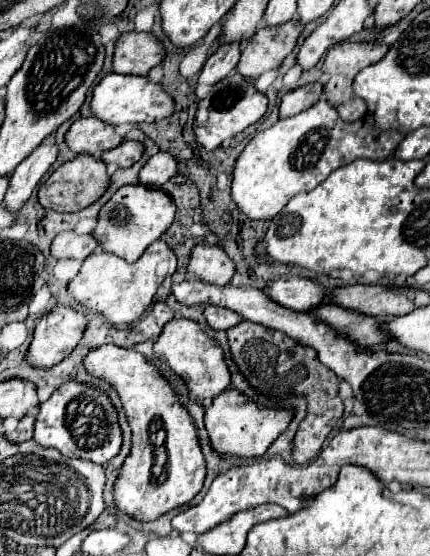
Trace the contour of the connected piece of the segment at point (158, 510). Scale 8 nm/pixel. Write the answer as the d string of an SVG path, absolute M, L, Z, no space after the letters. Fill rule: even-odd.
M113 344L87 354L85 368L93 376L101 376L113 384L121 396L121 402L125 404L125 412L133 430L131 454L127 456L115 482L117 508L141 522L149 522L173 508L191 502L203 488L207 468L193 418L177 396L173 384L167 382L157 364L147 360L143 354ZM155 452L167 454L165 464L157 472Z

